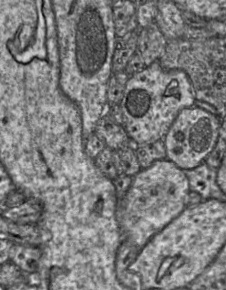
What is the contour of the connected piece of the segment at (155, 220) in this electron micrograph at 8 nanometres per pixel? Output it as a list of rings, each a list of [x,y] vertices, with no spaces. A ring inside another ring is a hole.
[[[167,159],[156,161],[147,169],[141,169],[132,177],[132,183],[123,199],[117,200],[116,218],[124,239],[141,250],[186,208],[189,192],[189,181],[184,171]]]

